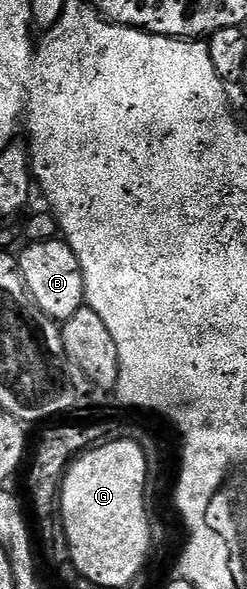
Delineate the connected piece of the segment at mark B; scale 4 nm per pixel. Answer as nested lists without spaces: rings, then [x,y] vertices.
[[[64,239],[34,241],[26,246],[26,249],[19,253],[19,264],[34,303],[58,323],[71,319],[71,315],[82,309],[87,301],[85,275],[75,251],[71,251]]]

